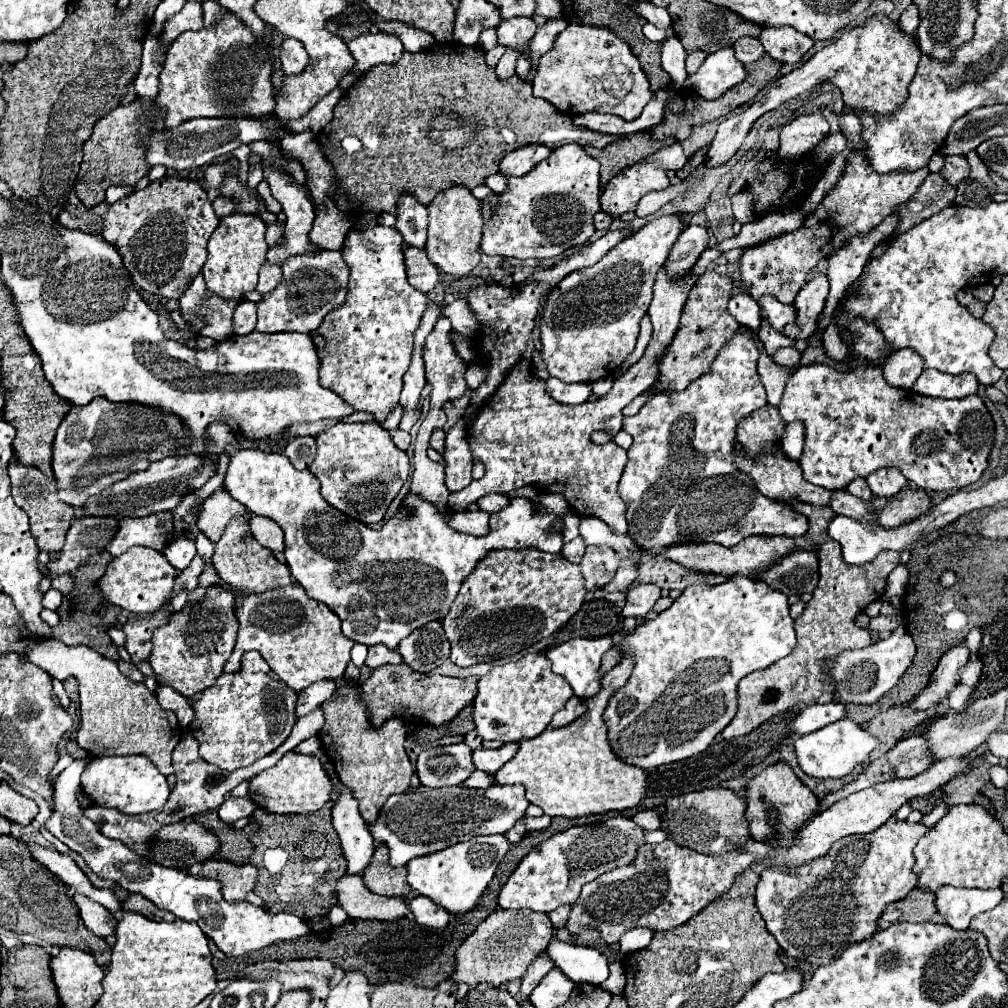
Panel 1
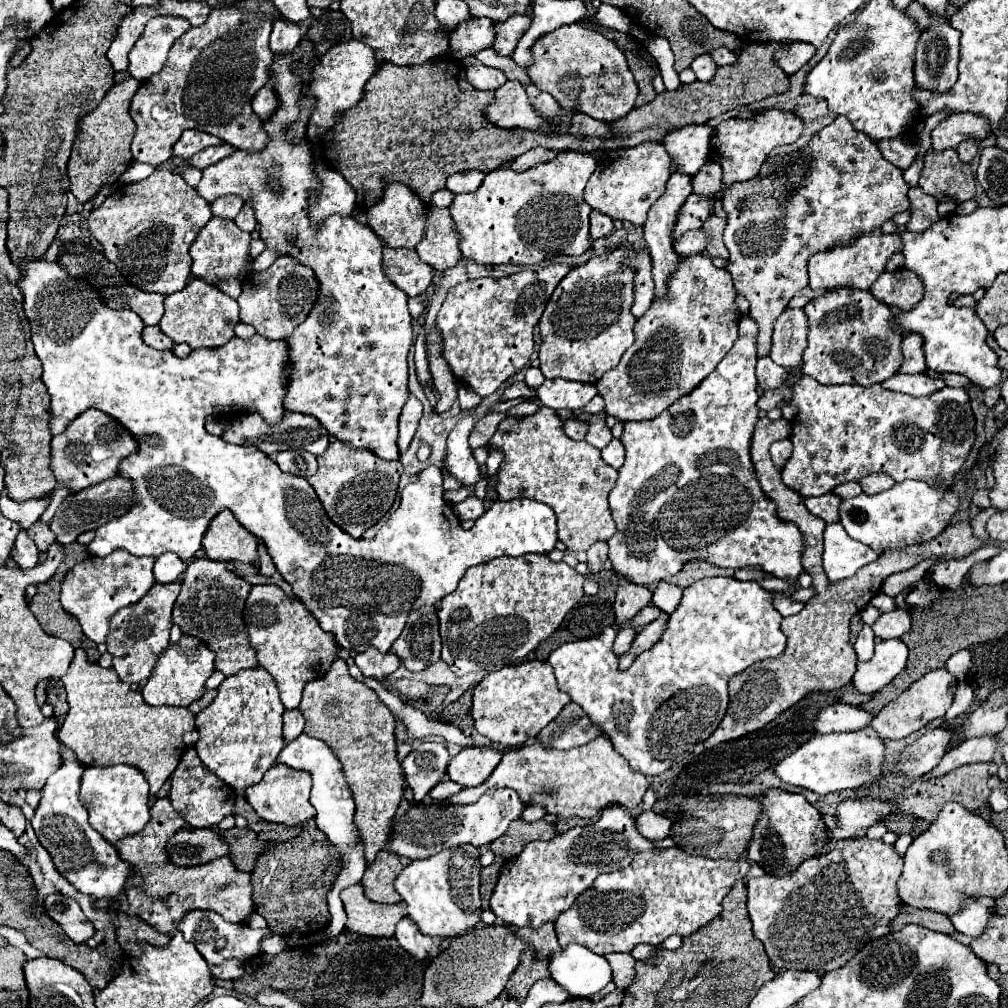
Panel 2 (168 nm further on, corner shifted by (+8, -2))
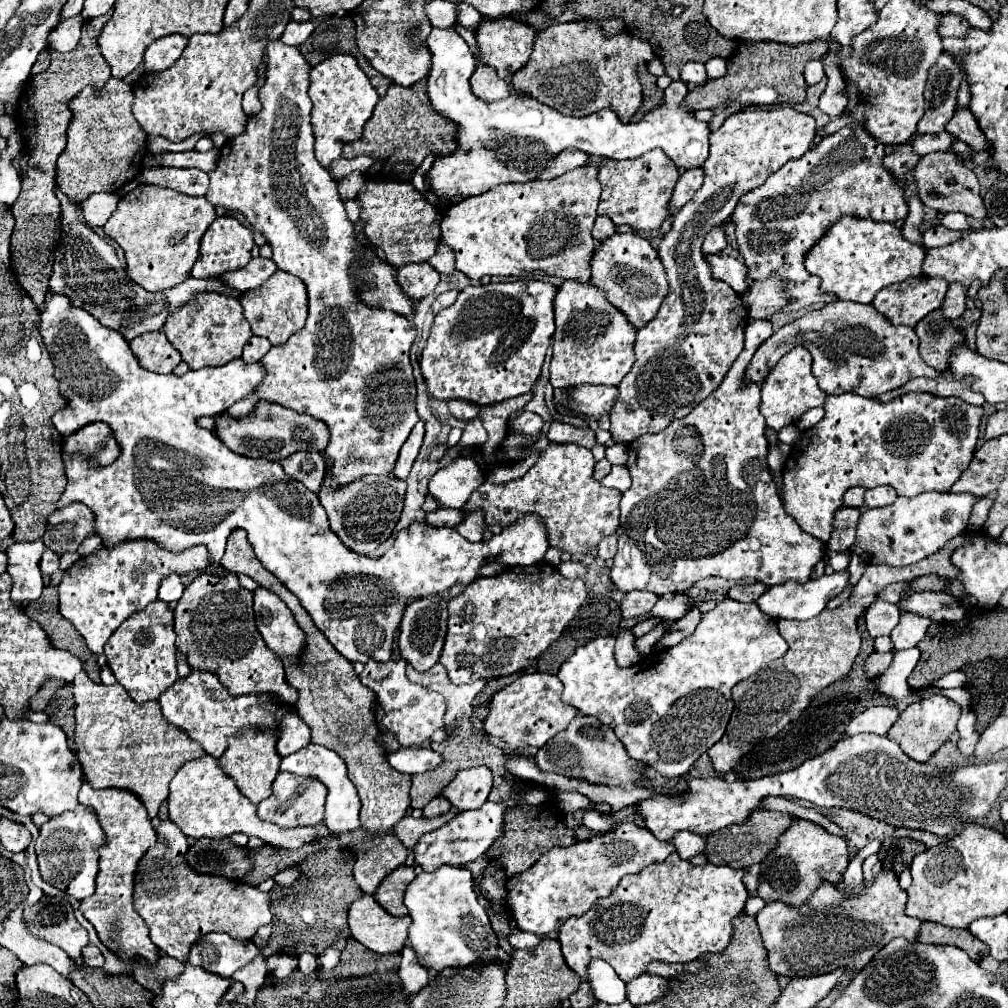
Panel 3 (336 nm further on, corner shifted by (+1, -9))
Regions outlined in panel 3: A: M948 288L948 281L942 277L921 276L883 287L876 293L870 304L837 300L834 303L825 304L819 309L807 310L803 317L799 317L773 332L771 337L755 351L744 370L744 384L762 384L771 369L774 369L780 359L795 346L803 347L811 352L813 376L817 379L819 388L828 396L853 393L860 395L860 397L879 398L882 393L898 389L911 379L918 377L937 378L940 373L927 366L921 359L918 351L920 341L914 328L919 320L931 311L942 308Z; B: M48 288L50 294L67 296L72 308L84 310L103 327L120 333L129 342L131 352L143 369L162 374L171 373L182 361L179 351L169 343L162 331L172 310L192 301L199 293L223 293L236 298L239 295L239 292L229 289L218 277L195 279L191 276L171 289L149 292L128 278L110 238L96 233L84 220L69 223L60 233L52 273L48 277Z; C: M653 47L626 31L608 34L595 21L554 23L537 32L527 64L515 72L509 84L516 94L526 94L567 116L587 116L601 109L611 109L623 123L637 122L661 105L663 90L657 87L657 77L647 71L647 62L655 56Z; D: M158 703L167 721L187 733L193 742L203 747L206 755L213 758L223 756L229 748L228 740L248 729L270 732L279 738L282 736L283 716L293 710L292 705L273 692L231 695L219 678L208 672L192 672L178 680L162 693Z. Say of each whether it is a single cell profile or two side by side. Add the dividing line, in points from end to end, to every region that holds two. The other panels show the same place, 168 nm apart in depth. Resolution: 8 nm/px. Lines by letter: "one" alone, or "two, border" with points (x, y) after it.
A: two, border (869, 305), (892, 324), (904, 324), (914, 327)
B: two, border (161, 330), (142, 332), (129, 342)
C: two, border (644, 65), (636, 70), (642, 98), (630, 121)
D: one

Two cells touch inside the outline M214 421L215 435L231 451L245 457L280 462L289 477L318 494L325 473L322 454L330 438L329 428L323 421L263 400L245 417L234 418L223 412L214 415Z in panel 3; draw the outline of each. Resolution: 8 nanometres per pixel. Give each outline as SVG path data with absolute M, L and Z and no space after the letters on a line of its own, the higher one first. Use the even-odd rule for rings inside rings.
M258 401L249 415L234 418L223 412L214 415L215 435L231 451L245 457L283 461L296 451L317 451L324 454L330 438L329 428L323 421L292 411L278 403Z
M296 451L280 463L289 477L303 483L312 493L318 494L325 473L322 453Z

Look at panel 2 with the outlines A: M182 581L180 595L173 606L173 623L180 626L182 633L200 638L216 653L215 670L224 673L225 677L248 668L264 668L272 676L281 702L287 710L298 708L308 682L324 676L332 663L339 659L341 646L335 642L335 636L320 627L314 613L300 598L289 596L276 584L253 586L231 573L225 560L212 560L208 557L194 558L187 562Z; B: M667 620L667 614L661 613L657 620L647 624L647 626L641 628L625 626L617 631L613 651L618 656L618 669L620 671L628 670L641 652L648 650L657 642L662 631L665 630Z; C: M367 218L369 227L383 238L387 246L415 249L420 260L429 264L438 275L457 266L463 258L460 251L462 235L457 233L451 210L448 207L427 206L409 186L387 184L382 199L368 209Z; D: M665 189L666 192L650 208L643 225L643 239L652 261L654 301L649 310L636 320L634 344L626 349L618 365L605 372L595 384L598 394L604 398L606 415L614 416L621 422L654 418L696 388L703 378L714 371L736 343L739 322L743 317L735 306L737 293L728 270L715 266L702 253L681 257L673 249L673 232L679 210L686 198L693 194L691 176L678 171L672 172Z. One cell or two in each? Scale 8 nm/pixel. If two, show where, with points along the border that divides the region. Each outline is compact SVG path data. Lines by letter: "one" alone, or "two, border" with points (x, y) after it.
A: two, border (252, 585), (243, 606), (242, 619), (249, 646), (255, 652), (255, 658), (259, 665)
B: two, border (638, 628), (631, 644), (624, 653), (618, 656)
C: two, border (428, 206), (424, 219), (423, 234), (415, 248)
D: two, border (681, 257), (679, 265), (667, 282), (667, 292), (662, 298), (654, 301)

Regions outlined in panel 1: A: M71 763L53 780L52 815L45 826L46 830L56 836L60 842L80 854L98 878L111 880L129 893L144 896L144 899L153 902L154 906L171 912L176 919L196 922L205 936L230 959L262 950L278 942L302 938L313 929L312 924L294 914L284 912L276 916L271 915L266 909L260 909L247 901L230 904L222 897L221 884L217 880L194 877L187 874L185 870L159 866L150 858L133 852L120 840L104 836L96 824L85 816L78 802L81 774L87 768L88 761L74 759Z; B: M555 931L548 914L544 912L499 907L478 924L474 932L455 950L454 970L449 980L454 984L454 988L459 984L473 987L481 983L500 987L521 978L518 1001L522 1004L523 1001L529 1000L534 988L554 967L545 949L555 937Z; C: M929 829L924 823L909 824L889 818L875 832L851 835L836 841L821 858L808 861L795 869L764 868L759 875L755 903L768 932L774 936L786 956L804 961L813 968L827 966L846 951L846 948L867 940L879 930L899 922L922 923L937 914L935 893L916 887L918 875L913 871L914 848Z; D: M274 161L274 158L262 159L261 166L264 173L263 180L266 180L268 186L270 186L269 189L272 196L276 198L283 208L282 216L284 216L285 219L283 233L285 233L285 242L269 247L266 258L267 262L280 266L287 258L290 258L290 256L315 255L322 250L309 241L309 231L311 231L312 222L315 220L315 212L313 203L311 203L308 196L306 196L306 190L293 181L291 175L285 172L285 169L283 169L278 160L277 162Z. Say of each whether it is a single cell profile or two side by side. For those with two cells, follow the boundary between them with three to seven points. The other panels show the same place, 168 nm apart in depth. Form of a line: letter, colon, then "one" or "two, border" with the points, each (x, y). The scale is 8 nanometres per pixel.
A: one
B: two, border (544, 951), (531, 962), (522, 978)
C: two, border (915, 887), (901, 899), (893, 901), (881, 913), (876, 922), (879, 929)
D: one

